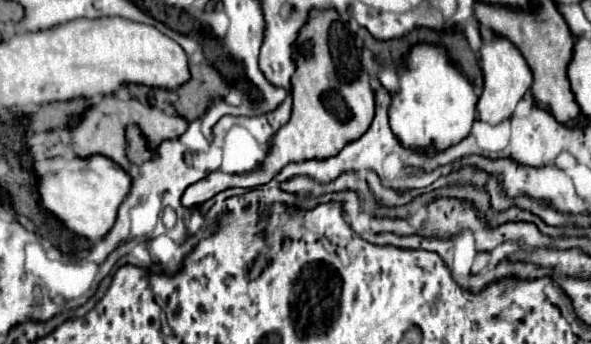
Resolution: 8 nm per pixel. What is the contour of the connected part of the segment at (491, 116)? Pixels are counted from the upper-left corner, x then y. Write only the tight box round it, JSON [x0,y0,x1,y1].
[477,36,533,126]

